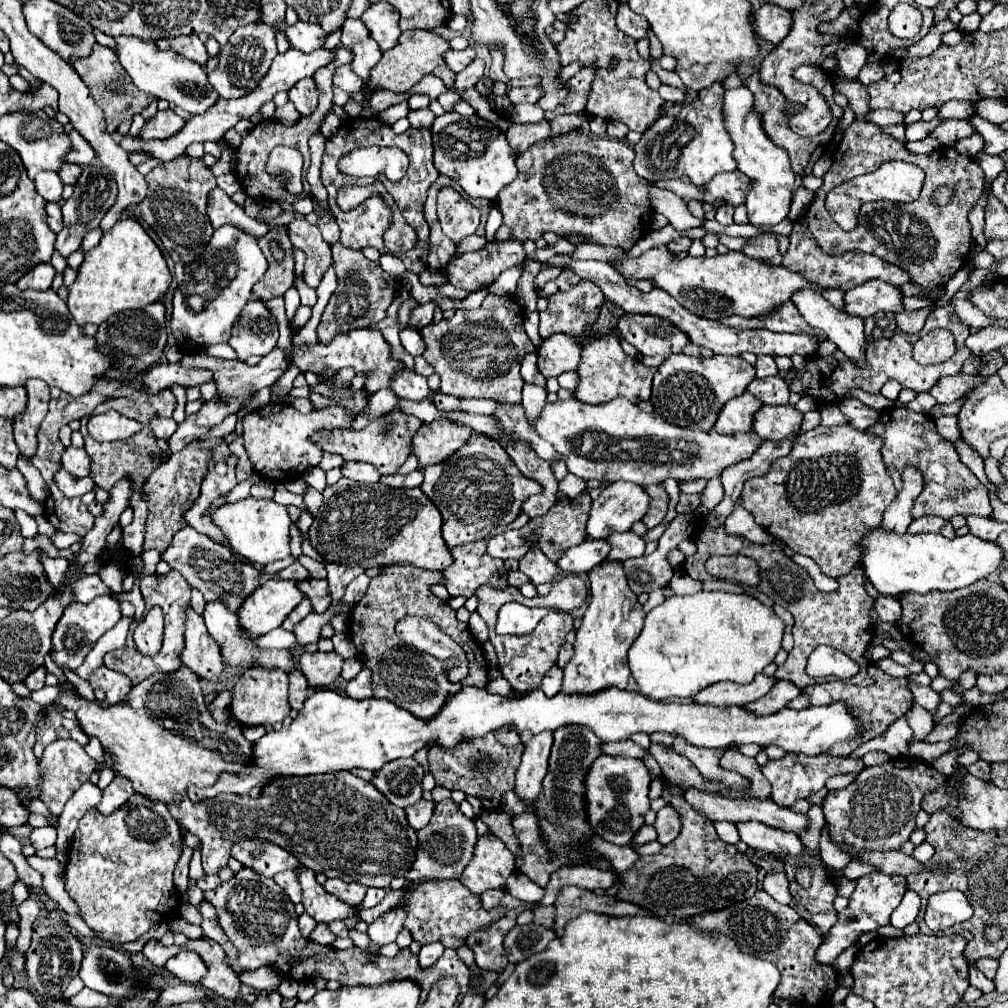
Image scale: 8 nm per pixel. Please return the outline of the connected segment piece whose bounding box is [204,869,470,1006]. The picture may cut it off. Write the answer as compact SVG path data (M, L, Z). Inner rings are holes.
M240 869L234 873L234 879L220 883L218 889L206 891L204 899L216 909L218 923L226 931L230 943L238 949L238 959L226 957L226 965L230 965L238 975L244 971L254 971L262 965L276 965L276 963L288 963L288 969L280 969L288 979L310 979L316 971L322 973L324 979L334 979L342 985L378 985L386 981L398 981L398 979L414 979L414 983L420 983L421 1006L427 999L430 987L434 981L438 981L444 975L456 975L460 983L459 1004L469 991L470 970L462 959L458 959L454 949L446 949L444 955L438 959L438 963L430 969L420 969L416 955L410 953L410 949L400 949L400 953L394 959L386 959L379 955L370 963L367 953L358 947L346 950L336 950L326 945L318 945L310 939L302 939L298 931L298 917L294 911L294 903L288 899L288 895L268 877L258 875L250 869ZM380 969L380 971L378 971Z

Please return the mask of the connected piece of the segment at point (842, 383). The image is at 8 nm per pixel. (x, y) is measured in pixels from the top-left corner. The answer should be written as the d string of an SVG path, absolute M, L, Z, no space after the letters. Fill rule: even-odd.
M946 305L946 307L936 307L930 311L928 319L926 319L926 325L919 333L909 335L905 333L896 333L892 339L874 339L866 345L866 367L858 367L856 363L850 363L850 359L846 359L846 355L842 355L842 351L834 351L832 355L828 357L822 357L822 355L816 355L812 357L812 367L806 365L802 369L796 369L792 367L792 371L796 371L796 377L792 379L792 383L788 383L788 389L794 391L794 393L800 393L800 395L810 395L816 403L834 403L836 401L842 401L842 399L848 399L850 397L850 391L852 387L854 389L862 389L866 393L880 393L882 385L890 379L898 381L904 389L912 389L916 393L924 393L924 391L930 391L932 385L944 377L944 375L958 375L960 369L962 369L962 363L968 359L968 355L972 355L968 351L968 347L964 345L966 341L966 335L962 333L962 321L958 319L958 315L954 313L954 305ZM936 327L944 327L948 331L952 331L954 339L956 339L956 355L950 357L948 361L944 363L938 363L938 365L918 365L914 359L912 359L912 345L928 334Z

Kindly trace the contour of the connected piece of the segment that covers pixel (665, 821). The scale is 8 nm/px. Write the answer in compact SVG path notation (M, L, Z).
M670 805L662 807L658 811L654 829L658 831L658 843L660 845L672 843L678 837L678 833L680 833L680 817L678 817L678 813Z

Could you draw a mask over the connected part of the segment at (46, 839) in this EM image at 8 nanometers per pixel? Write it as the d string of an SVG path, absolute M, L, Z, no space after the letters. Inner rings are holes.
M46 825L46 827L40 827L40 829L32 829L30 833L30 843L34 849L44 849L44 847L50 847L56 843L56 829Z

